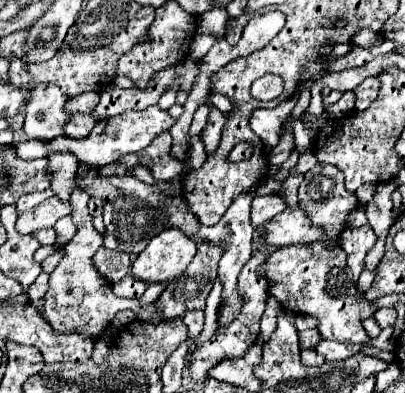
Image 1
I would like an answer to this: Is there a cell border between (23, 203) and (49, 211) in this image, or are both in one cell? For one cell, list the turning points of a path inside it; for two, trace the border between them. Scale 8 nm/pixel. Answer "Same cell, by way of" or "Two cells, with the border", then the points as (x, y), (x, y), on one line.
Two cells, with the border (18, 214), (35, 208), (38, 204), (44, 203), (55, 195)

